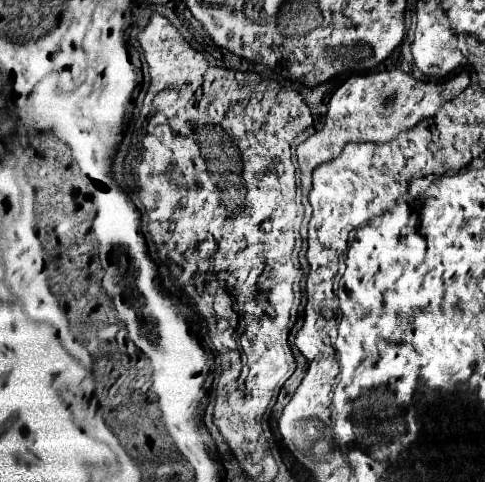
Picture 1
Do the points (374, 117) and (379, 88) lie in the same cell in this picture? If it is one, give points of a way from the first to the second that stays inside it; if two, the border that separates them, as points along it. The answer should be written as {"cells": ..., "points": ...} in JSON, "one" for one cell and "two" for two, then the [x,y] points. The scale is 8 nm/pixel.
{"cells":"one","points":[[369,101]]}

